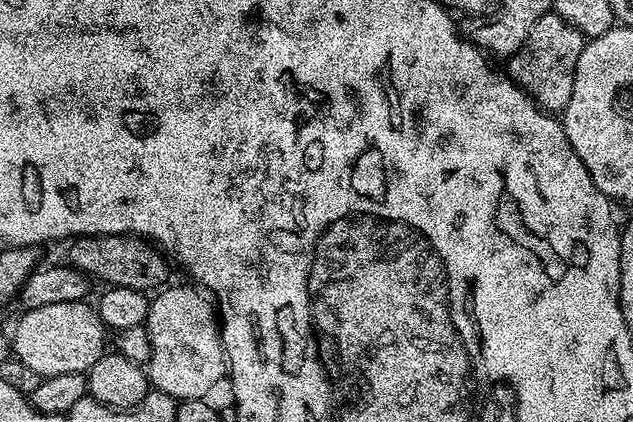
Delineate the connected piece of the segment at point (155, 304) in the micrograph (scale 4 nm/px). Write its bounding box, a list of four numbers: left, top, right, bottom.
[143,284,228,402]

